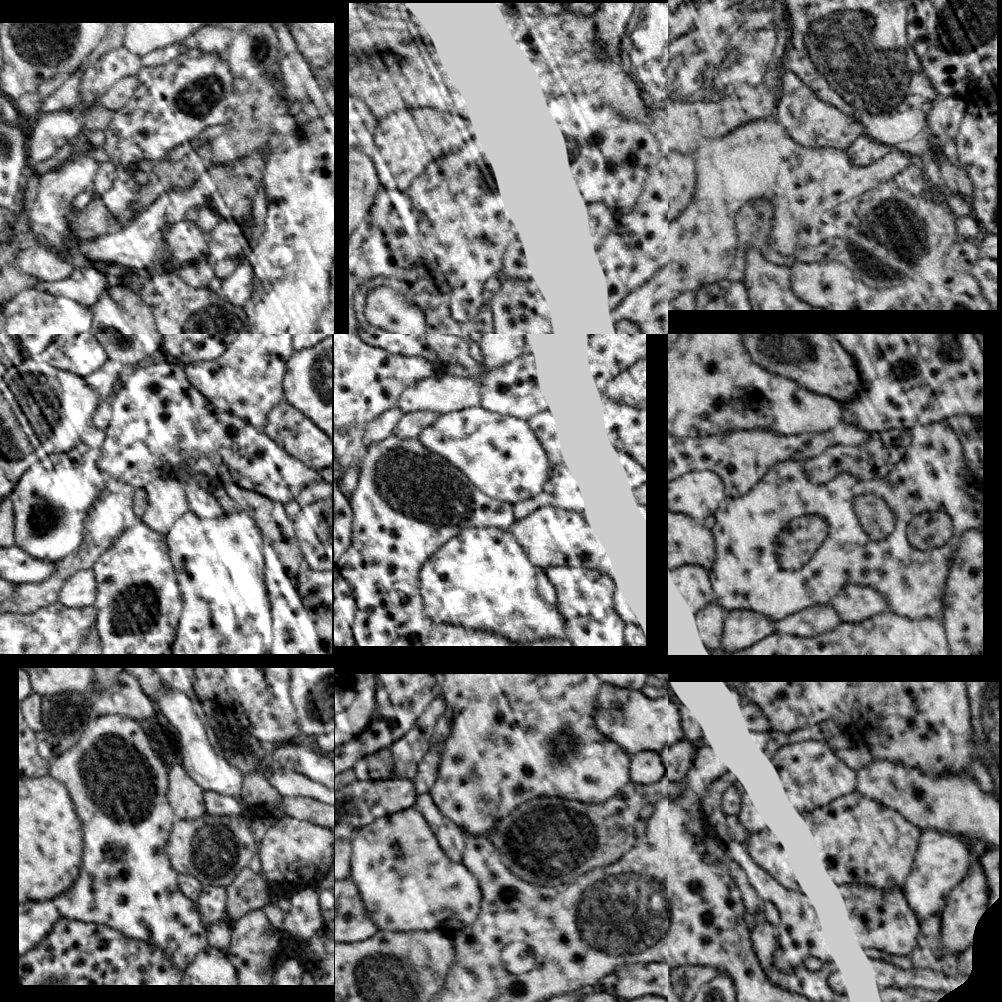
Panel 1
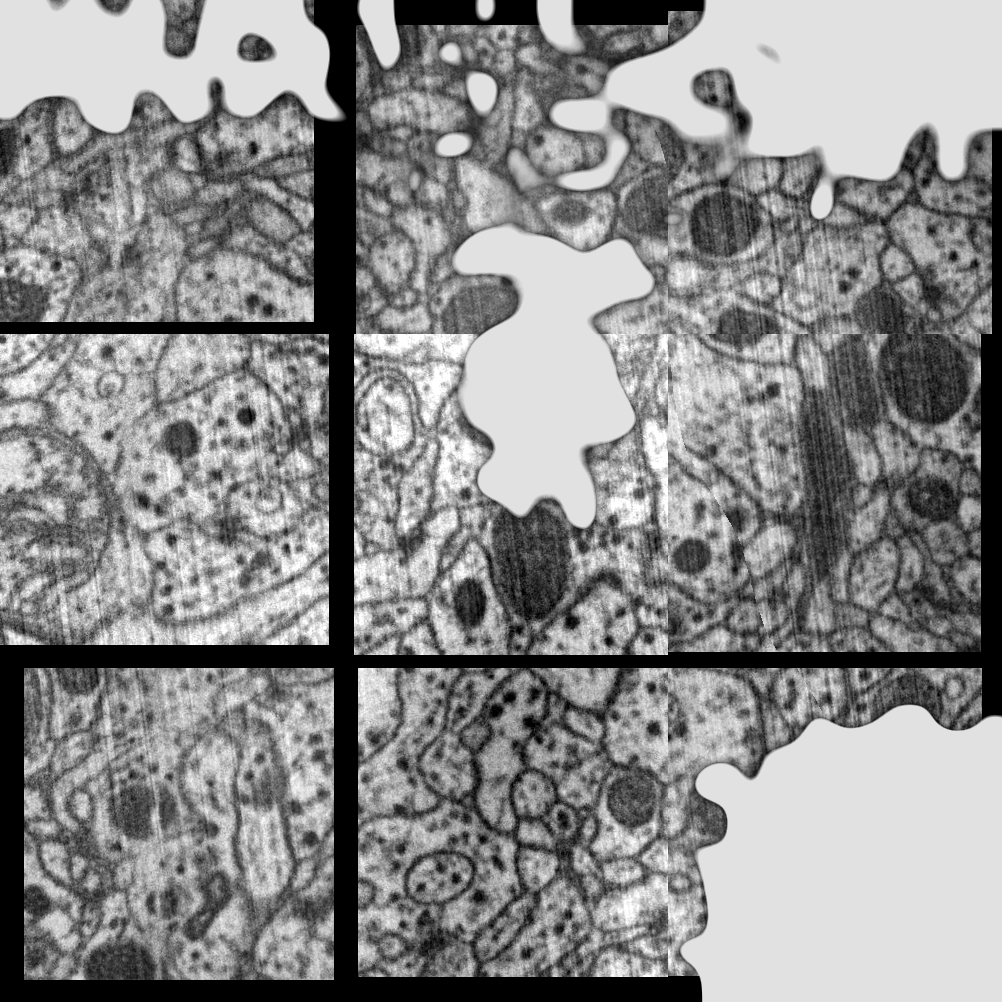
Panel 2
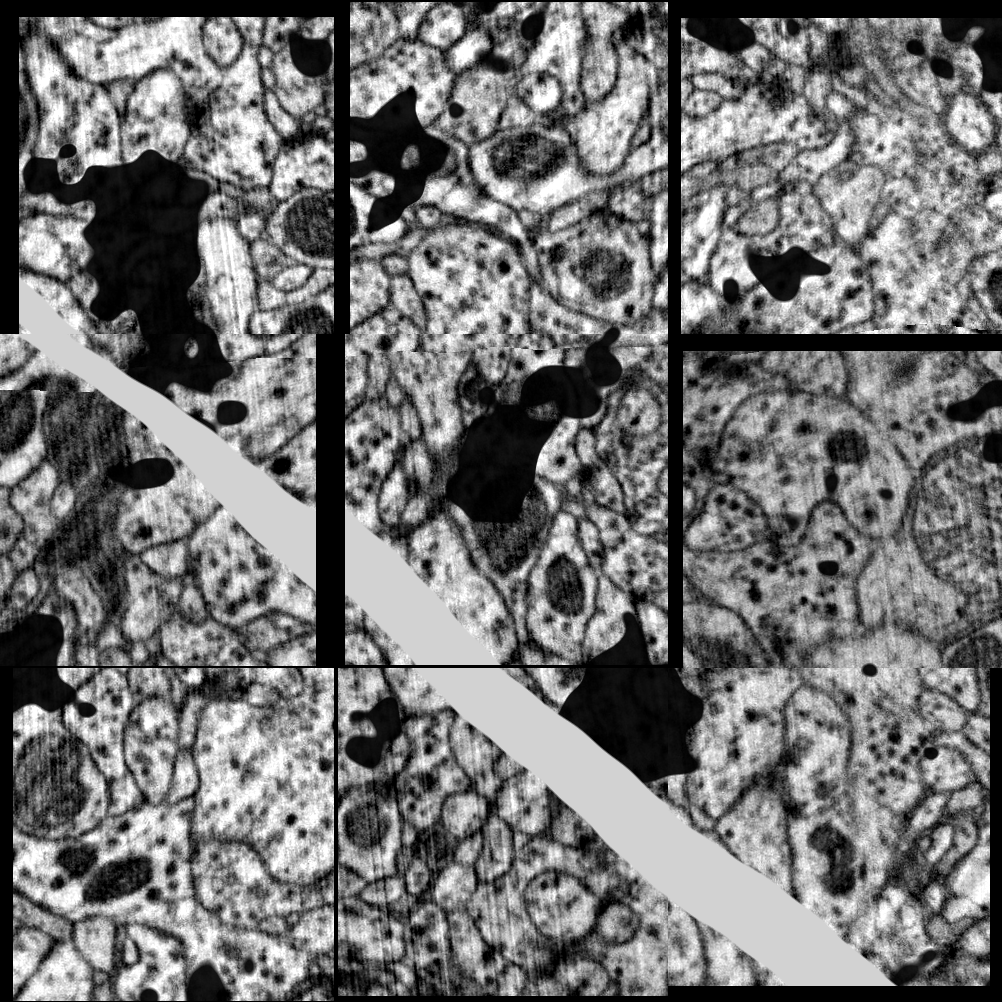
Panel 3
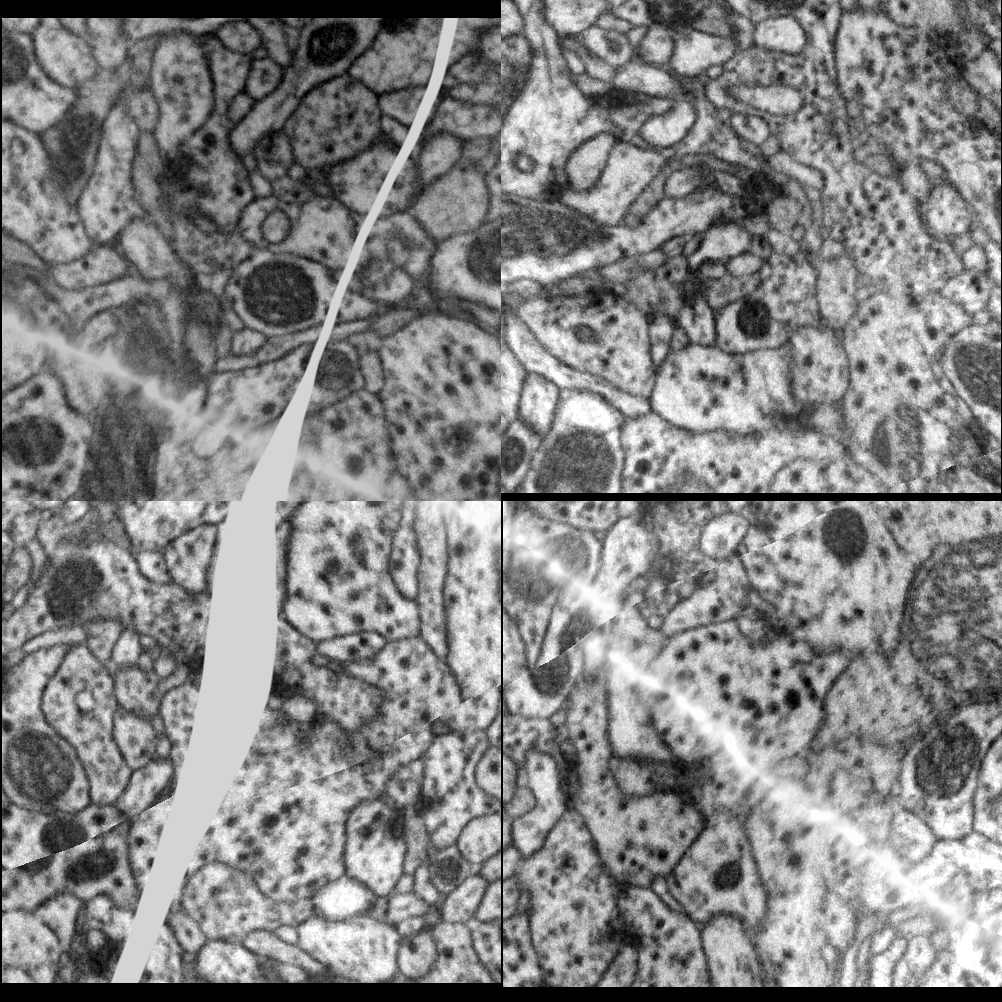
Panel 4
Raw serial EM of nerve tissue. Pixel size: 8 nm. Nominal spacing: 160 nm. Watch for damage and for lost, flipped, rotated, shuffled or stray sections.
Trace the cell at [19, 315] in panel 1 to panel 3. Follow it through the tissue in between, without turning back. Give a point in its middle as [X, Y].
[539, 92]

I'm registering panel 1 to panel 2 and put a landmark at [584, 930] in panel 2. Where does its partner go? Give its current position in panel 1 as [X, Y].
[781, 722]

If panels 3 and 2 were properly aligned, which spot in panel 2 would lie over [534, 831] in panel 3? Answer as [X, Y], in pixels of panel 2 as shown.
[454, 802]

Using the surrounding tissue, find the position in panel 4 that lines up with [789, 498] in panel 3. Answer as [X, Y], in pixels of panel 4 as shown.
[782, 575]

